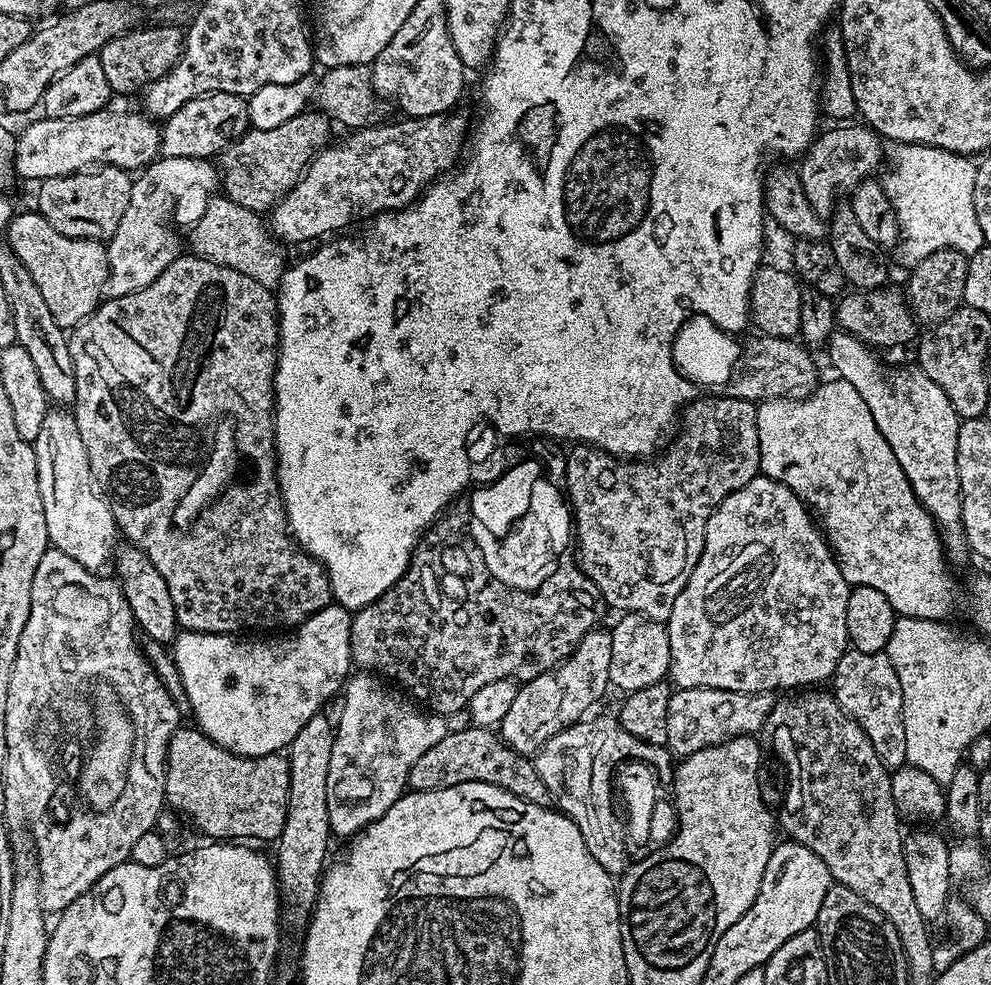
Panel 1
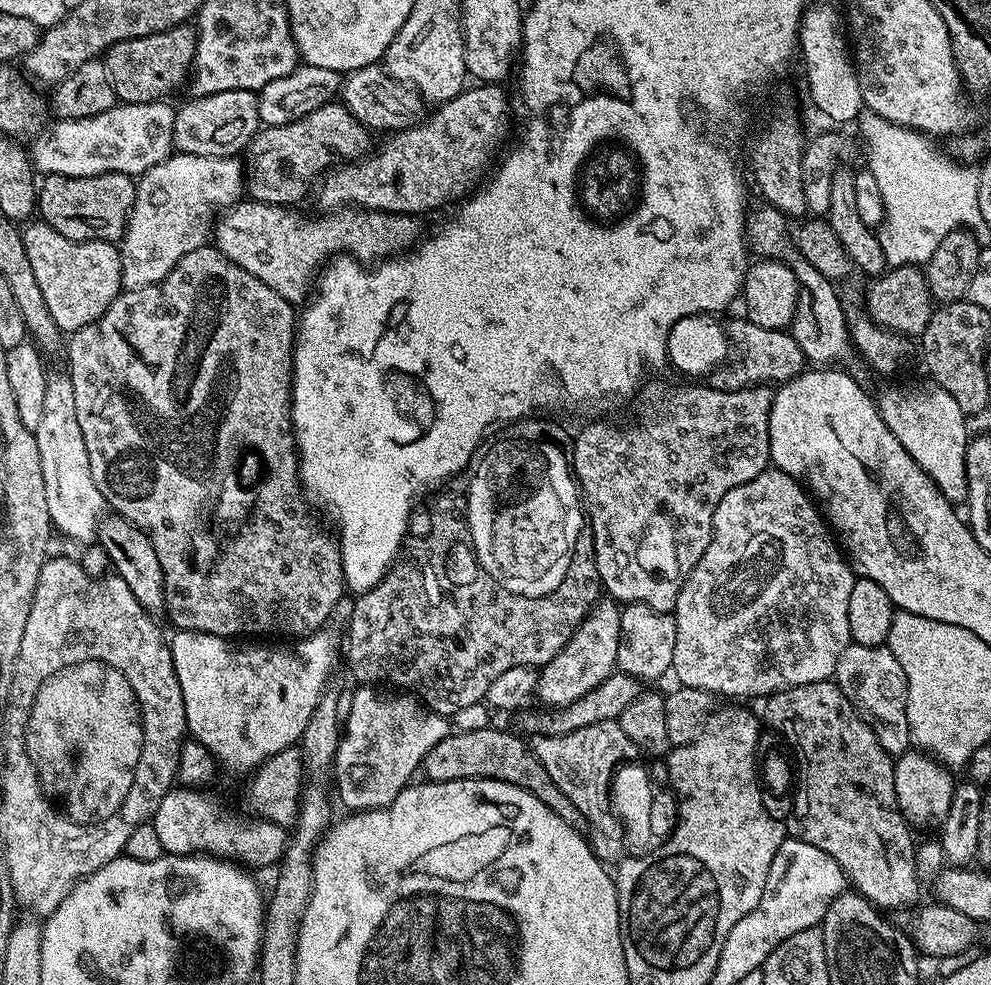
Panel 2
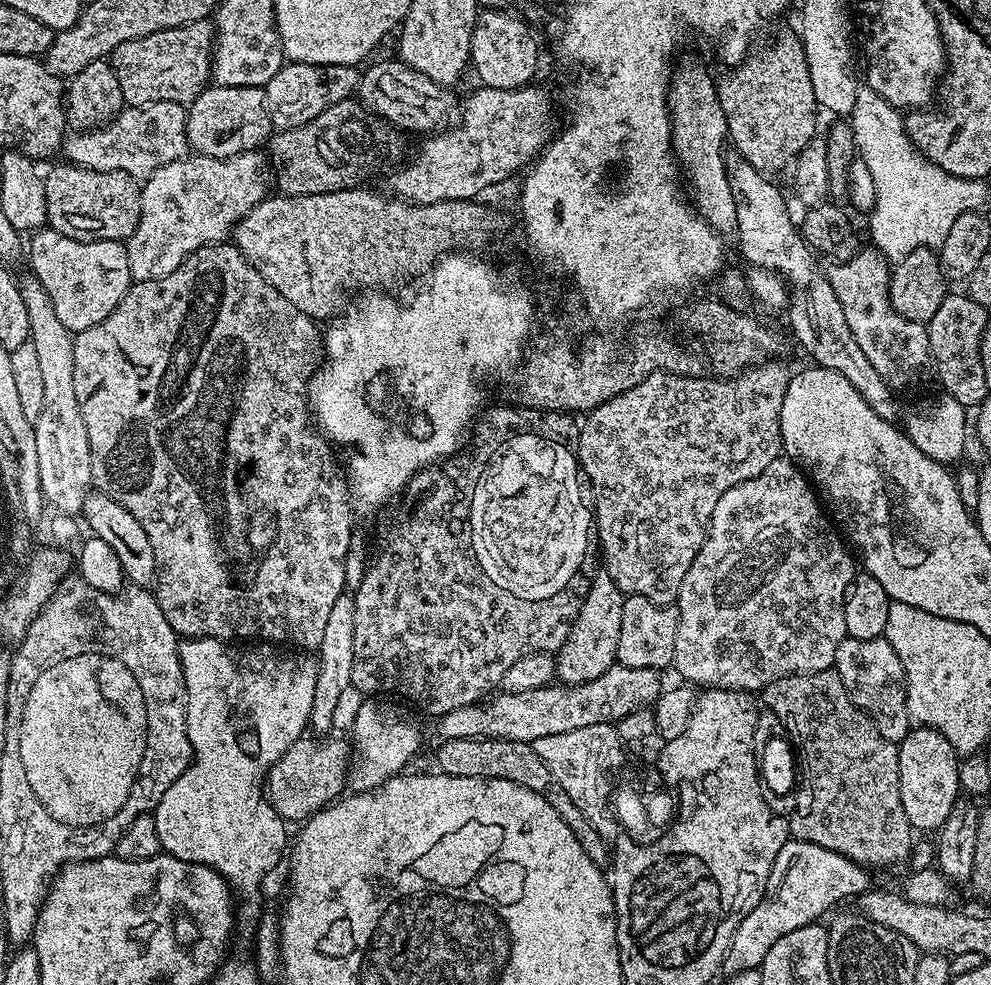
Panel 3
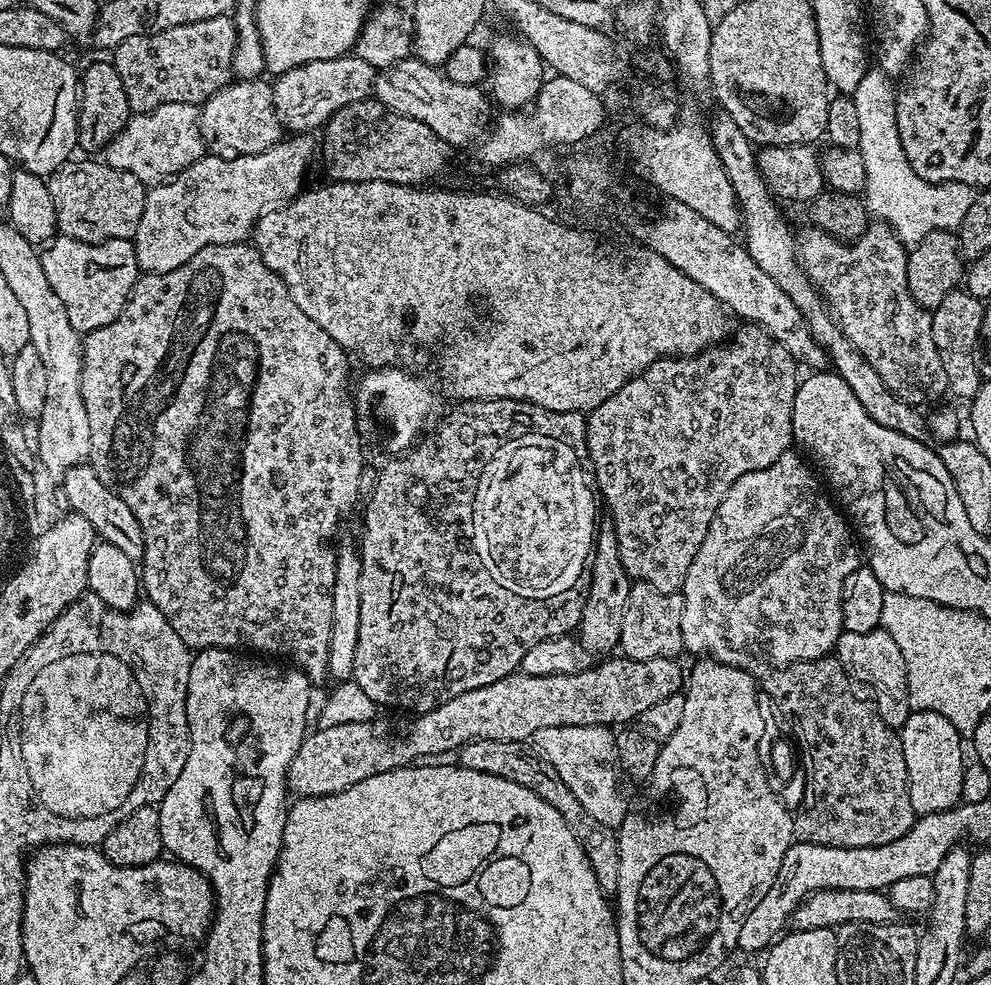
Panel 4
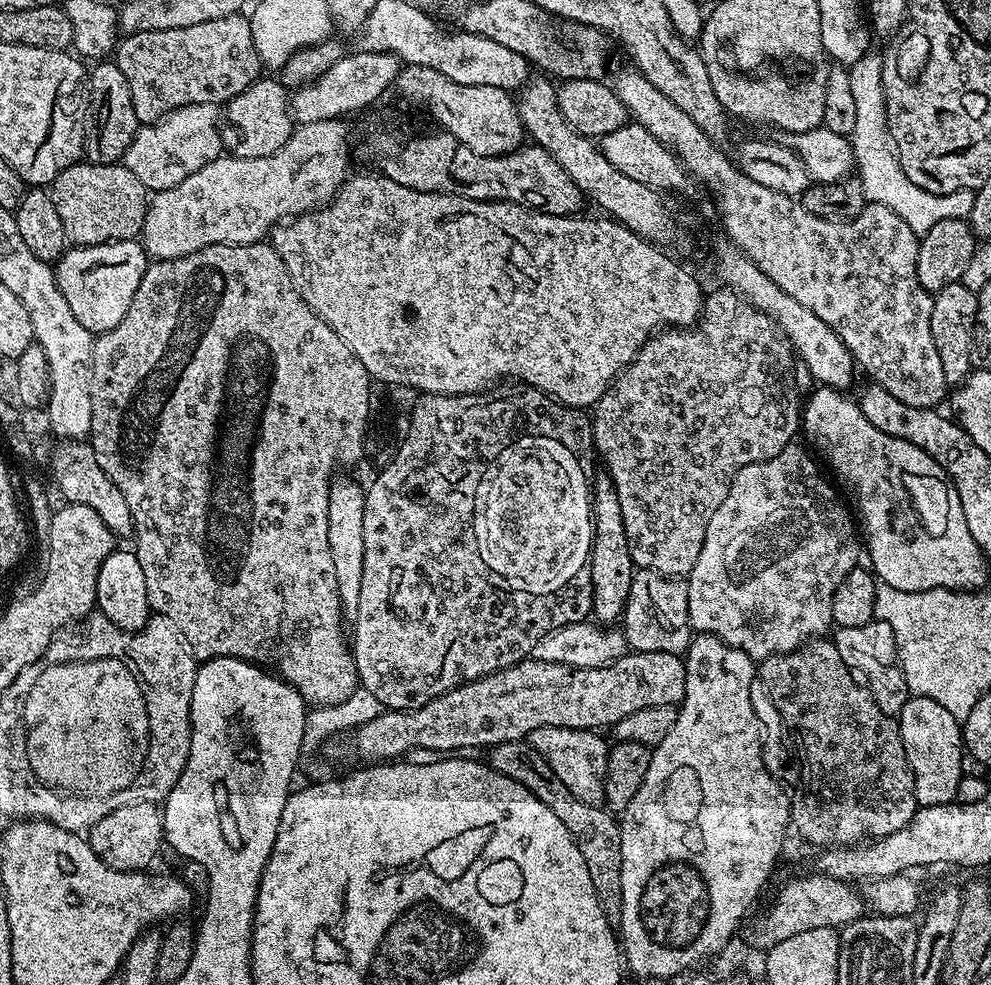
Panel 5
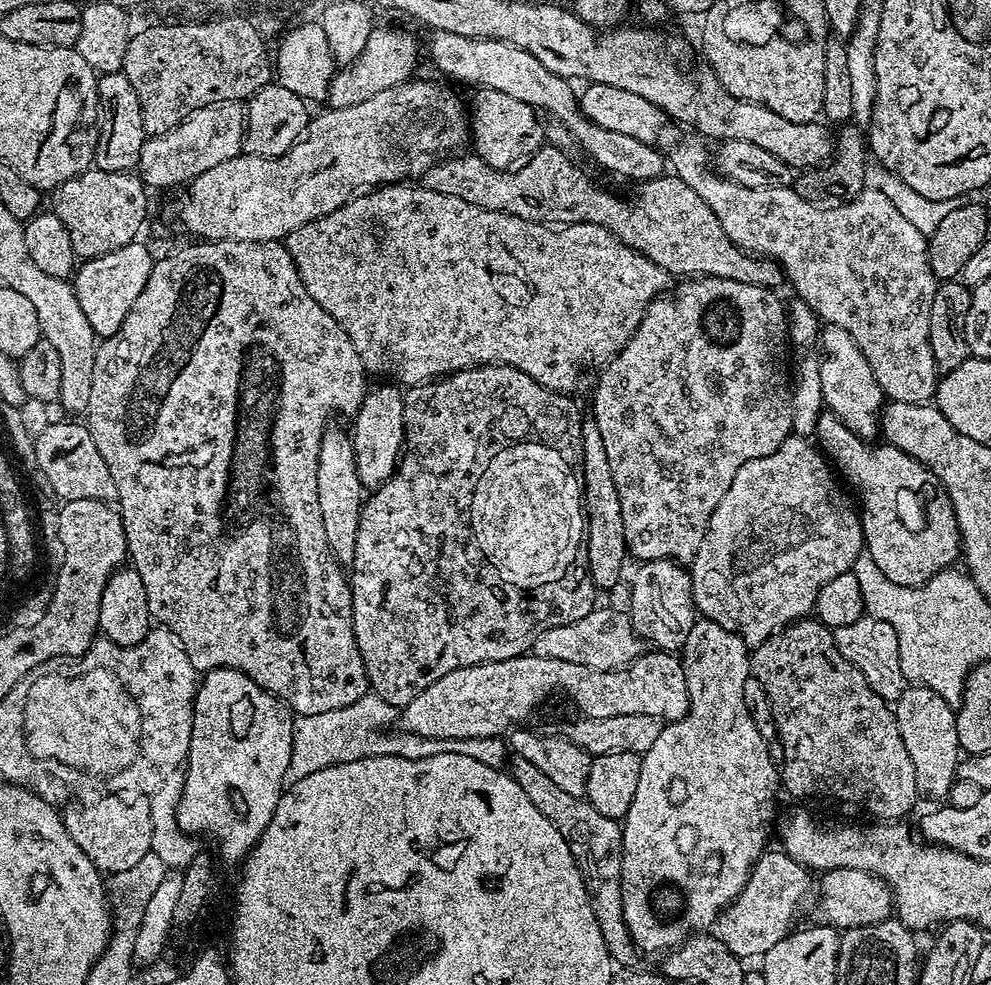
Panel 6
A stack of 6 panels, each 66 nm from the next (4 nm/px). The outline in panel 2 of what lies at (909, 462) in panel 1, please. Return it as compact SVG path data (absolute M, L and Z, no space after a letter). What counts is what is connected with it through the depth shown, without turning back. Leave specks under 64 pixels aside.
M894 384L886 387L876 398L882 422L902 442L906 454L931 478L938 490L953 502L968 499L966 450L970 439L969 417L958 402L937 384Z

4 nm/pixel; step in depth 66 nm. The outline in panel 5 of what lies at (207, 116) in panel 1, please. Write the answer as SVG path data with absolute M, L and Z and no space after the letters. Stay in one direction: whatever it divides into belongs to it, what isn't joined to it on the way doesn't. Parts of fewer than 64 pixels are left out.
M276 78L255 80L249 88L242 90L242 94L227 101L226 120L236 127L236 132L240 135L240 141L234 149L236 156L262 158L274 154L291 138L294 131L289 89Z

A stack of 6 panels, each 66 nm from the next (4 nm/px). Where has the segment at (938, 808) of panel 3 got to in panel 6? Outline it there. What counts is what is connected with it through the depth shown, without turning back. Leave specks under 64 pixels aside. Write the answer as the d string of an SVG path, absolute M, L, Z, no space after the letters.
M909 685L895 701L894 711L907 753L914 763L915 786L924 797L947 797L961 759L956 714L953 705L924 685Z

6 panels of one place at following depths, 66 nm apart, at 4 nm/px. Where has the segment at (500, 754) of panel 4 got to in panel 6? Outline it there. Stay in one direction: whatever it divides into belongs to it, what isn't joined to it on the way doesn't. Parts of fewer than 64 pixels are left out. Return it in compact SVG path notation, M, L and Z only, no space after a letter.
M513 755L510 760L510 775L516 779L518 786L554 822L554 826L566 838L580 872L584 875L584 883L588 886L588 895L592 898L592 909L598 918L598 926L602 930L602 938L608 947L608 953L613 961L620 966L628 966L638 949L628 933L624 920L624 902L620 893L620 865L624 862L624 829L621 821L606 818L606 814L598 814L594 806L584 796L566 794L562 786L550 779L550 774L538 770L534 762Z

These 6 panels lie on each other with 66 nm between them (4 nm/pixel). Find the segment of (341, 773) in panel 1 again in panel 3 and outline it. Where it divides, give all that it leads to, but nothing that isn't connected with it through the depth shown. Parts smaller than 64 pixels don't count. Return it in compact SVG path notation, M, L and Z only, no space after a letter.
M368 698L361 703L356 721L350 729L350 744L354 755L348 769L347 787L352 792L379 788L391 776L401 775L407 769L404 767L411 762L412 755L419 750L424 740L420 720L415 714L411 707L388 698Z

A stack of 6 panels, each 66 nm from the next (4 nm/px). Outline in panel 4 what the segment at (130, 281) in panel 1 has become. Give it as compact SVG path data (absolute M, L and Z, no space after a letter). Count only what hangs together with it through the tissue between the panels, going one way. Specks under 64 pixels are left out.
M292 134L262 154L249 156L233 155L229 158L227 155L224 157L206 154L198 162L173 176L171 180L149 187L144 198L142 222L138 222L138 230L134 237L141 273L174 270L182 266L182 262L190 262L190 258L194 258L198 250L211 244L238 244L247 241L253 235L261 216L269 208L277 207L300 195L305 187L304 175L307 174L312 159L315 156L317 159L318 156L318 144L317 141L315 144L312 138L308 134Z

